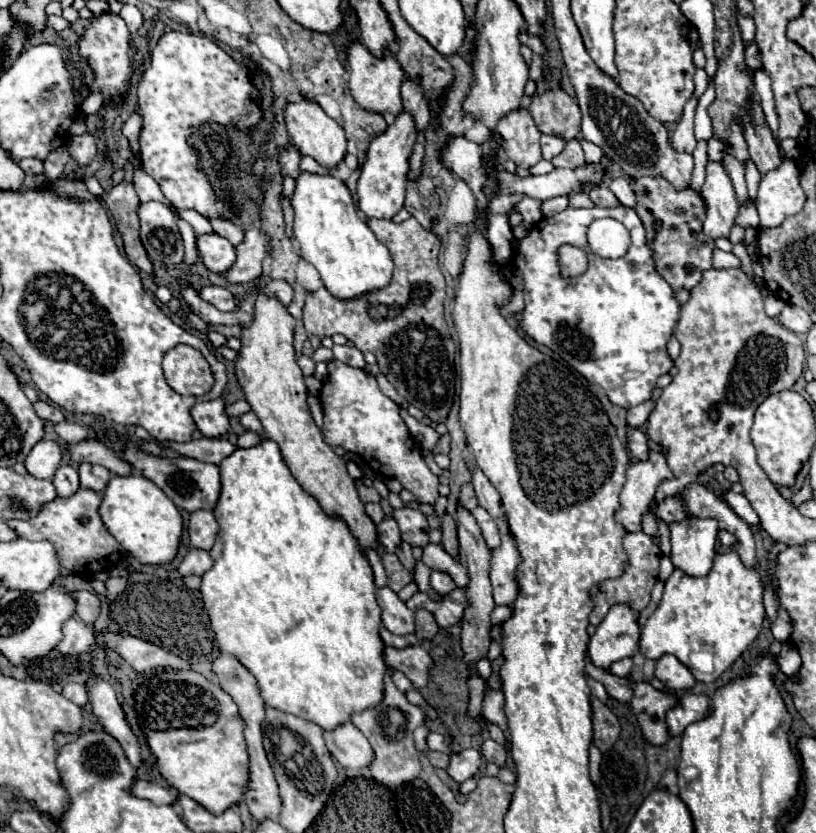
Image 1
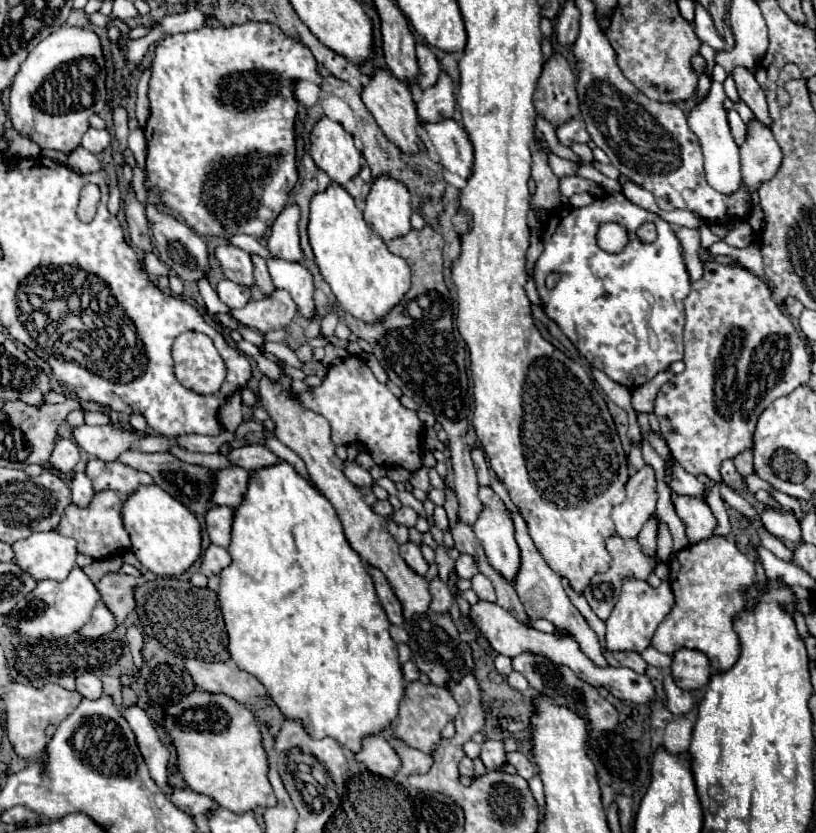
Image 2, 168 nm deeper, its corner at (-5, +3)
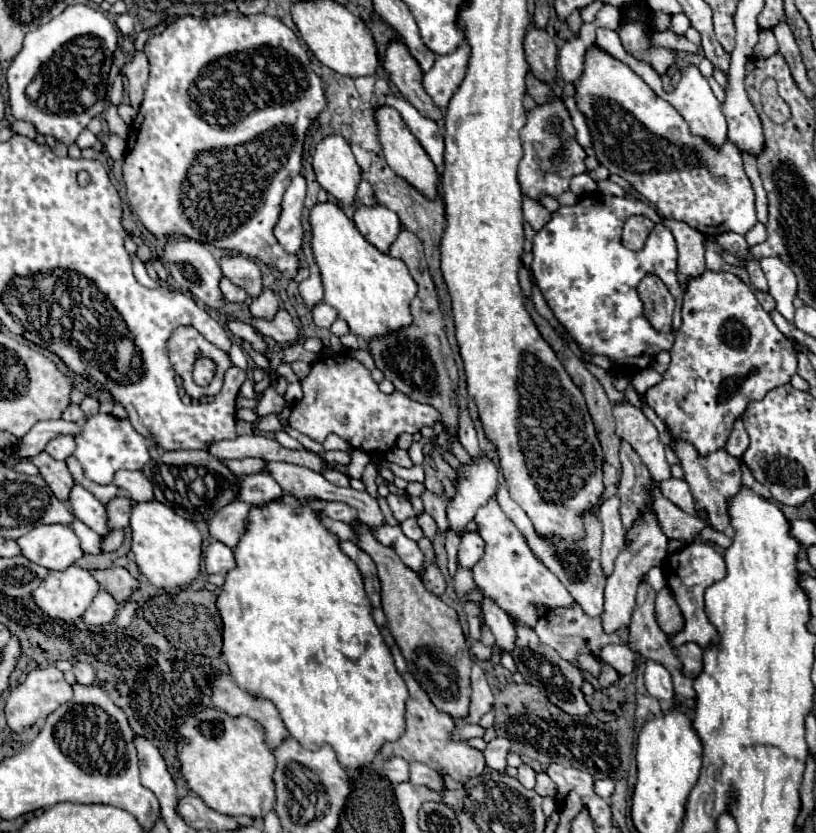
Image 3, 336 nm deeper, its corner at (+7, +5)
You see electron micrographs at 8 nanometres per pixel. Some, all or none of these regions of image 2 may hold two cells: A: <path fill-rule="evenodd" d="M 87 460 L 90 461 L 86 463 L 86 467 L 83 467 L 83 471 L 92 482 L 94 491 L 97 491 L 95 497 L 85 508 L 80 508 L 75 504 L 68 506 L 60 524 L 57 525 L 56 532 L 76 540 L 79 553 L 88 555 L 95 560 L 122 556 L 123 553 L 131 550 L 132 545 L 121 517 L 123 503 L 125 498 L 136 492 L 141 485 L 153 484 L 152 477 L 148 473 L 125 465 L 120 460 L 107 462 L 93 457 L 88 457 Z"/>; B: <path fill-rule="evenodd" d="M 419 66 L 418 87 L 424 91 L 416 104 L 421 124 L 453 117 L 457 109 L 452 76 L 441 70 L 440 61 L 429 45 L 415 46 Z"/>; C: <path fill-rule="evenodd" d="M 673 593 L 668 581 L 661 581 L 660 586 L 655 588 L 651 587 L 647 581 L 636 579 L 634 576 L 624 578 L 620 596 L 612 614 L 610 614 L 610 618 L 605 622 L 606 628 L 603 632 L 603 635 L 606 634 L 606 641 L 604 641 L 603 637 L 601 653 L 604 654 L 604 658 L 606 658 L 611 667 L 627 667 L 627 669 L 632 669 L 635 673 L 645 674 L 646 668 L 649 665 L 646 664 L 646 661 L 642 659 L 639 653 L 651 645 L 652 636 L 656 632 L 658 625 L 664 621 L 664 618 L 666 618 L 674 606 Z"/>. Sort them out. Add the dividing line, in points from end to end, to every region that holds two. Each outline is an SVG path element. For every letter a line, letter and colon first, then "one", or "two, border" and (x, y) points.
A: two, border (97, 492), (99, 490), (111, 489), (117, 491), (124, 498)
B: two, border (441, 70), (435, 82), (423, 90)
C: two, border (603, 643), (613, 651), (634, 650), (638, 654)

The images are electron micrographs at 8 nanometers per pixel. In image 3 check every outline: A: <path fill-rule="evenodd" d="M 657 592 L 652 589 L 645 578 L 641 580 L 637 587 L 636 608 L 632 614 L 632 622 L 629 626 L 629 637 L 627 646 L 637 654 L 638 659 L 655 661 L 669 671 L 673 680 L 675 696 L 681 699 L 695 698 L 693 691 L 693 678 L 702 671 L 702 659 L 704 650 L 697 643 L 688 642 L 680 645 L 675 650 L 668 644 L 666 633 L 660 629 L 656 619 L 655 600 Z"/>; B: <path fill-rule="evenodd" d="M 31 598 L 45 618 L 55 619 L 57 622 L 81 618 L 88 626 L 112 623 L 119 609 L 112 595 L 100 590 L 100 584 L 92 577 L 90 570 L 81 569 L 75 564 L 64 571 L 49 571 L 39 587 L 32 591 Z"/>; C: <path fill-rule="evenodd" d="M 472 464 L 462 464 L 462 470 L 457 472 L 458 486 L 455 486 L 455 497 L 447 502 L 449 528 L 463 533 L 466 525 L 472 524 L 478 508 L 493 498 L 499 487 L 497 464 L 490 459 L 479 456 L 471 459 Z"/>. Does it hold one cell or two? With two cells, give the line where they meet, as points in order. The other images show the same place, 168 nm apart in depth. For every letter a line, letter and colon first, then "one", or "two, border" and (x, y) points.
A: two, border (675, 650), (681, 672), (692, 678)
B: two, border (99, 589), (87, 609), (81, 615), (81, 618)
C: one

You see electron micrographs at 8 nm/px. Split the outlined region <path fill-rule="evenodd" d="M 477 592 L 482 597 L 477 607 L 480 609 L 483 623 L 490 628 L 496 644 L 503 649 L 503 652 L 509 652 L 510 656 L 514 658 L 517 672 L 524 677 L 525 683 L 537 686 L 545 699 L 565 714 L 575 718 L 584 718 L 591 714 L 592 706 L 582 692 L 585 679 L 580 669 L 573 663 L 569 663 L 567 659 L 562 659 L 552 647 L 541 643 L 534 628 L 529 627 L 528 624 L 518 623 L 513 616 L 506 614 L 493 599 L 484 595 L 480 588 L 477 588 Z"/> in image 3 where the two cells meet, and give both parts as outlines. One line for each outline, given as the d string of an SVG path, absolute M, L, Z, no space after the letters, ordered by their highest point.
M480 588L477 592L482 597L477 607L480 609L480 616L491 633L494 634L496 644L503 649L503 652L512 651L515 640L515 629L509 614L501 609L493 599L482 593Z
M510 616L510 620L514 624L515 640L509 654L514 658L517 672L524 677L525 683L537 686L545 699L565 714L575 718L584 718L591 714L592 706L582 692L585 679L580 669L573 663L569 663L567 659L562 659L552 647L541 643L534 628L529 627L528 624L518 623L513 616Z

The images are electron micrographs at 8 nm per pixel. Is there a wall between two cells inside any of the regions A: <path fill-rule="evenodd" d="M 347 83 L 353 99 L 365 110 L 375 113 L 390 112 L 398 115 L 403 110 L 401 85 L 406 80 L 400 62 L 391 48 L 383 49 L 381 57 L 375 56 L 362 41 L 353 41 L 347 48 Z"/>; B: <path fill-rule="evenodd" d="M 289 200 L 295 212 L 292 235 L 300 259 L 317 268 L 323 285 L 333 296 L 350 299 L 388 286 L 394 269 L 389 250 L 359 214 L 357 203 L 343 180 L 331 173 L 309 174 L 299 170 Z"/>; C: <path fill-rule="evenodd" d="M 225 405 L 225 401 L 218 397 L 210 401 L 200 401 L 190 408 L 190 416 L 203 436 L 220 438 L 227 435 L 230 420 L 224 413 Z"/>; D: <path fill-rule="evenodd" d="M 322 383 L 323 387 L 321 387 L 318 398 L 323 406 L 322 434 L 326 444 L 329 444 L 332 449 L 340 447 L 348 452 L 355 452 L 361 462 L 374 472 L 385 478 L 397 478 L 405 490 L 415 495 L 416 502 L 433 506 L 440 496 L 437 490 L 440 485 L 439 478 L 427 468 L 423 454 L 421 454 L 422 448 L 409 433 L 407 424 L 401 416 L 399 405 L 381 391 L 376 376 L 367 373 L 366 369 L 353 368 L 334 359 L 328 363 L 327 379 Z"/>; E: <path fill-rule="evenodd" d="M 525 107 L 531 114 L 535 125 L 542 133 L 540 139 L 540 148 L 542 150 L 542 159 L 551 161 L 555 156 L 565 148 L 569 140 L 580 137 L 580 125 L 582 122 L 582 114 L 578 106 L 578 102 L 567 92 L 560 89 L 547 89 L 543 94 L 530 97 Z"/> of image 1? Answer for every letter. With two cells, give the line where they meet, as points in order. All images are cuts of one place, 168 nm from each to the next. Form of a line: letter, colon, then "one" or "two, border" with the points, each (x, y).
A: one
B: one
C: one
D: one
E: two, border (542, 133), (547, 132), (557, 135), (567, 141)

